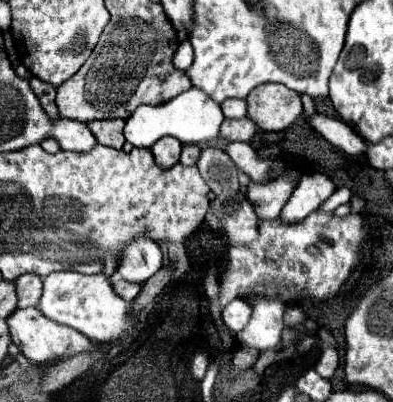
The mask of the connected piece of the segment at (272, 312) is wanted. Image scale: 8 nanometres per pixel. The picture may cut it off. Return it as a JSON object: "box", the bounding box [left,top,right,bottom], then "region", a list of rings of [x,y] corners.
{"box":[237,297,285,351],"region":[[[255,297],[251,321],[237,333],[238,342],[260,351],[277,347],[285,327],[283,315],[285,303],[279,297]]]}

